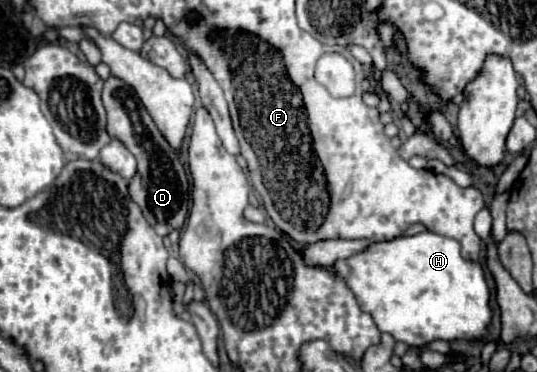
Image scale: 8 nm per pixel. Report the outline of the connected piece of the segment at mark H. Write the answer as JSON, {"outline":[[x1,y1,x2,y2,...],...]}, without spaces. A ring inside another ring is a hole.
{"outline":[[418,232,414,236,396,236,384,242,372,242,362,252,334,262,334,272,354,292,360,308,370,312,380,332,392,334,398,342,408,346,424,346,434,340,458,340,458,338,482,338,492,318,488,306,490,290,480,264,462,260,460,244,452,238,436,232]]}

